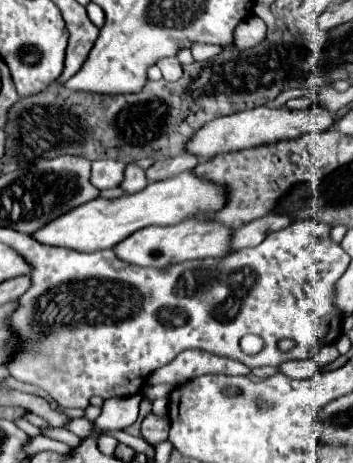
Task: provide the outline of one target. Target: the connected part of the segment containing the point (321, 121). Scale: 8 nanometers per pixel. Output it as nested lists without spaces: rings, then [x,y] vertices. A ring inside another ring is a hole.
[[[312,105],[308,111],[288,111],[284,107],[280,109],[254,107],[254,109],[234,113],[234,115],[218,117],[206,123],[202,129],[198,129],[192,135],[192,139],[186,141],[186,153],[198,157],[200,161],[206,161],[222,153],[244,151],[244,149],[252,149],[258,145],[272,145],[282,139],[296,139],[306,131],[326,131],[334,121],[336,121],[336,115],[328,113],[320,105]]]

